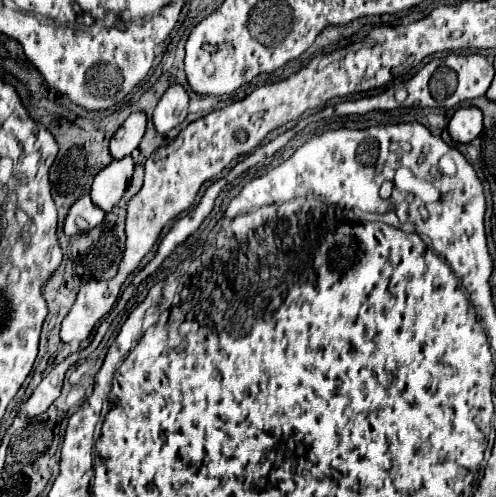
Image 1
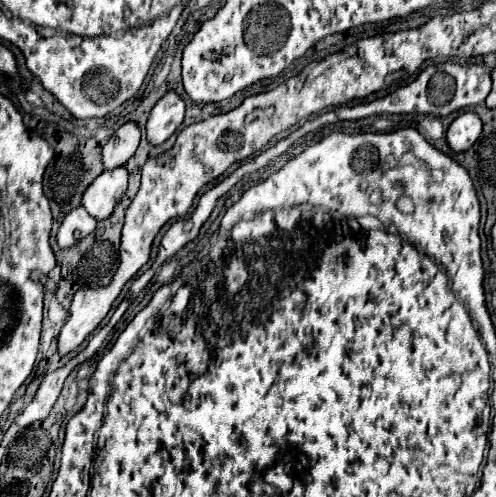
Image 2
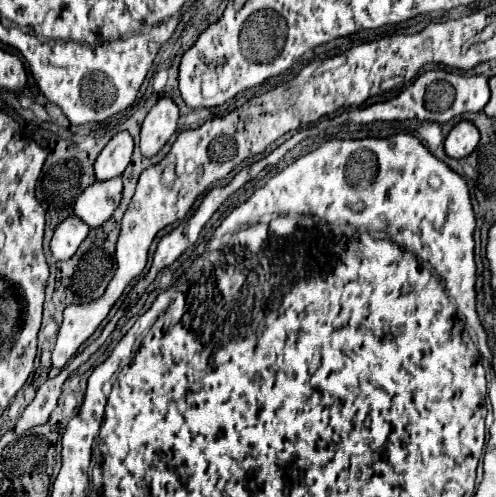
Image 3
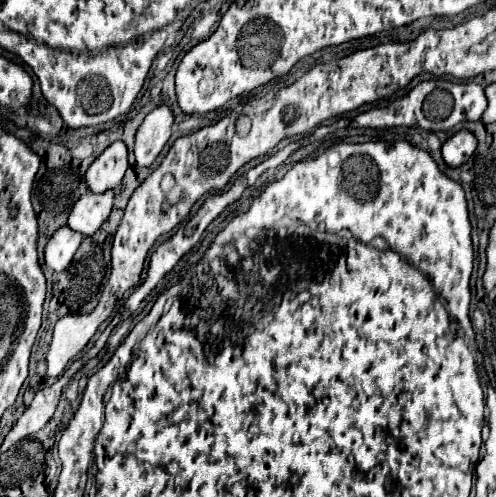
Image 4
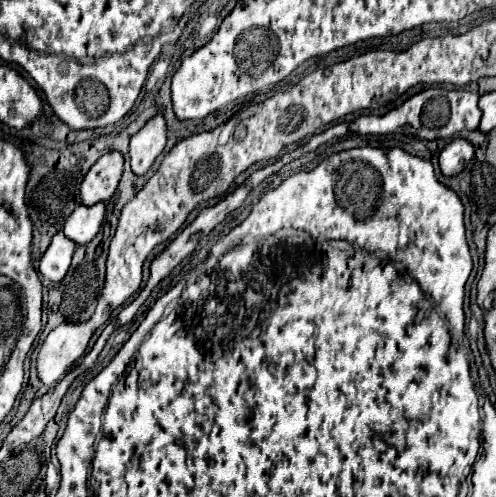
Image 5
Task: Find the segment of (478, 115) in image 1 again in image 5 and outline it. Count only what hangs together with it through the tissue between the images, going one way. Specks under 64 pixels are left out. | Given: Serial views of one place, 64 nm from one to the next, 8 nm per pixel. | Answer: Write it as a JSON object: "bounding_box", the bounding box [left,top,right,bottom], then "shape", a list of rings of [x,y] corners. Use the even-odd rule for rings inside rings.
{"bounding_box":[440,138,474,176],"shape":[[[454,138],[440,152],[440,168],[446,176],[454,176],[456,172],[464,170],[472,156],[474,156],[472,142],[468,142],[466,138]]]}

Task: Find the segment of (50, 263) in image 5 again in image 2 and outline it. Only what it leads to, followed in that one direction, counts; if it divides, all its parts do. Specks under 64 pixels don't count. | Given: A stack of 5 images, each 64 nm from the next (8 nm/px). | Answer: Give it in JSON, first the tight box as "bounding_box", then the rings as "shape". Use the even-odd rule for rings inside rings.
{"bounding_box":[58,206,98,248],"shape":[[[76,206],[66,214],[66,218],[60,224],[58,230],[58,246],[70,248],[78,240],[82,240],[86,234],[90,234],[96,228],[98,220],[86,212],[84,206]]]}

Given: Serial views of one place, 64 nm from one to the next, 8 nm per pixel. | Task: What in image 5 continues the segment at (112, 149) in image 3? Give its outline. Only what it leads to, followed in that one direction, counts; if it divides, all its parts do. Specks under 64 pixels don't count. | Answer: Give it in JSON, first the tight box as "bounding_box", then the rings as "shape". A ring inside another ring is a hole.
{"bounding_box":[80,150,124,204],"shape":[[[118,150],[106,152],[84,176],[80,184],[82,202],[96,204],[100,200],[110,200],[118,188],[124,170],[124,156]]]}

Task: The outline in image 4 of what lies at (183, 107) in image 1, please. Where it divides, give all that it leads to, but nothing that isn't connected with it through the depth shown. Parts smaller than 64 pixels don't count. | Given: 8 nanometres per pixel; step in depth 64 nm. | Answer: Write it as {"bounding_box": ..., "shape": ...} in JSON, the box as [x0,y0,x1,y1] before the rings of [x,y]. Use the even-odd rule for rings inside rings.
{"bounding_box":[134,104,174,166],"shape":[[[166,104],[156,106],[144,118],[142,126],[136,132],[136,146],[134,146],[138,166],[150,166],[154,162],[154,158],[162,152],[172,134],[172,124],[174,124],[174,112]]]}

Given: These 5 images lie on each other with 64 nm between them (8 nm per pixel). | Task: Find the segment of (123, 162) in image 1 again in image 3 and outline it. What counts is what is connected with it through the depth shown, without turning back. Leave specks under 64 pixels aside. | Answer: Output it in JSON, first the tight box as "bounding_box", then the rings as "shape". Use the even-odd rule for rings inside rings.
{"bounding_box":[74,176,122,228],"shape":[[[114,176],[110,180],[96,180],[76,200],[74,214],[82,216],[90,228],[98,228],[112,216],[112,212],[120,204],[122,190],[122,176]]]}

